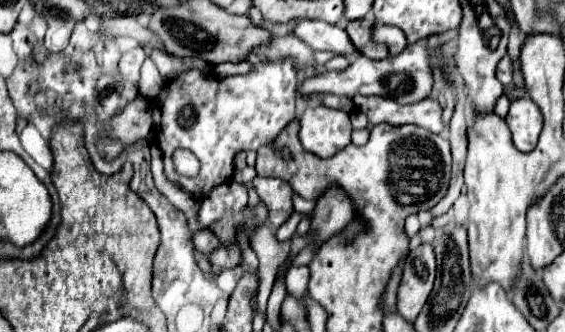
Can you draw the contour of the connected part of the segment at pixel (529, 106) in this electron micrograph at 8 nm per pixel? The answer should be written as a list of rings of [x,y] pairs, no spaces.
[[[521,97],[521,99],[511,101],[505,121],[511,129],[513,145],[519,151],[525,153],[525,151],[535,149],[537,137],[541,133],[541,111],[537,109],[537,105],[529,97]]]

